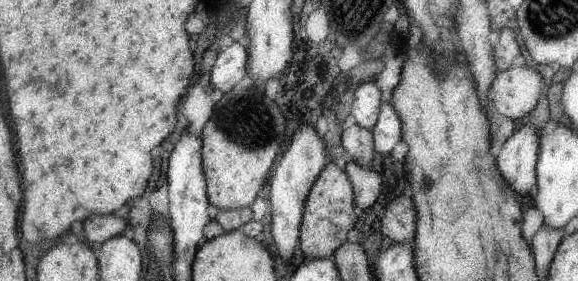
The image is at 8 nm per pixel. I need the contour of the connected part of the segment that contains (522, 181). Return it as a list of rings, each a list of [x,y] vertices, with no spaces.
[[[522,126],[504,142],[497,157],[498,169],[506,178],[506,183],[526,197],[532,196],[537,182],[538,131],[534,126]]]

